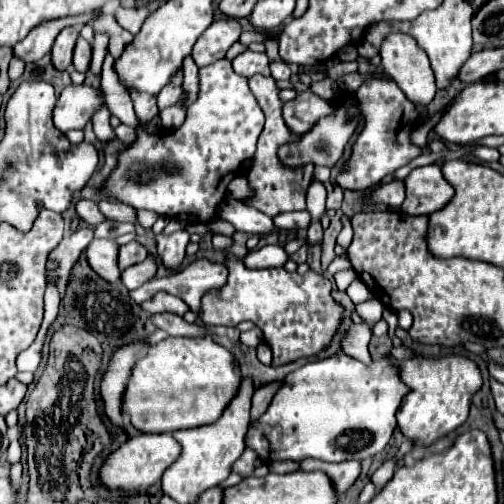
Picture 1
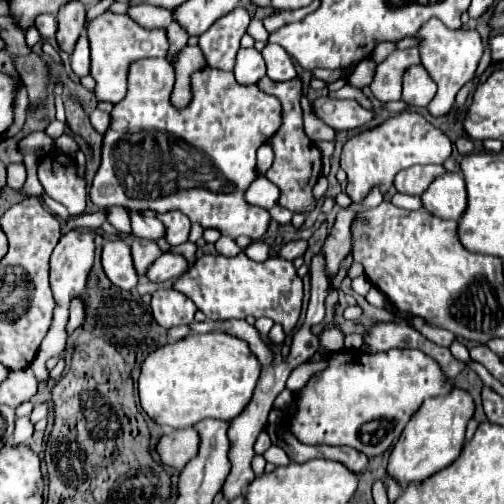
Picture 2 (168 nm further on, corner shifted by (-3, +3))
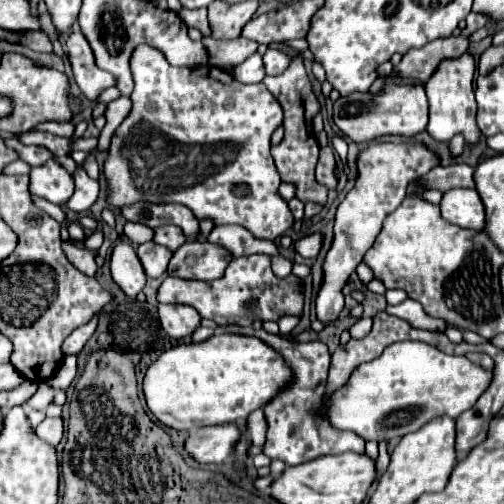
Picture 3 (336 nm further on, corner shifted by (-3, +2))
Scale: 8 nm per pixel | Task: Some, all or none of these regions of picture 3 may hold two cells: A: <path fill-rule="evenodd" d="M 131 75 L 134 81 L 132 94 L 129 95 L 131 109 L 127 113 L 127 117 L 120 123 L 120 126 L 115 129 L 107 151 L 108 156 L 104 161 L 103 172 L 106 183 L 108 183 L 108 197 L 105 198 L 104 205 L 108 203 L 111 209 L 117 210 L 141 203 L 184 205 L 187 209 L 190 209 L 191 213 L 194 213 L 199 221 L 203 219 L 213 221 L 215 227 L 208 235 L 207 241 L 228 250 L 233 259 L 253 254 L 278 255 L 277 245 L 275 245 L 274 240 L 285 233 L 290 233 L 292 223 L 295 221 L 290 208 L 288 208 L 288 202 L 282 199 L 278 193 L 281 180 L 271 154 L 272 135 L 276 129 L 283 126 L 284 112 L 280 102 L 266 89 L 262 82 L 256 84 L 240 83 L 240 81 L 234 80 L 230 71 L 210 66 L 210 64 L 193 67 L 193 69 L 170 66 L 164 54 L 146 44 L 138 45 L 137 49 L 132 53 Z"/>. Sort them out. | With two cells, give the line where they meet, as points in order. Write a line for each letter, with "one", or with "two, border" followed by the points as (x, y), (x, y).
A: two, border (215, 226), (233, 223), (240, 225), (258, 239), (267, 239), (273, 242)

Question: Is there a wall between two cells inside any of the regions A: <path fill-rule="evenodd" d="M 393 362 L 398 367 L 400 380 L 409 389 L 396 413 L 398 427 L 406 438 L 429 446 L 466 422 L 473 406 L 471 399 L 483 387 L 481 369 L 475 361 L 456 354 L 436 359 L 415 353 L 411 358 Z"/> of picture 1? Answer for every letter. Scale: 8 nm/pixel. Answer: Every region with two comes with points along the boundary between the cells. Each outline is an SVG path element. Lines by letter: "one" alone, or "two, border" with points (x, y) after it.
A: one

